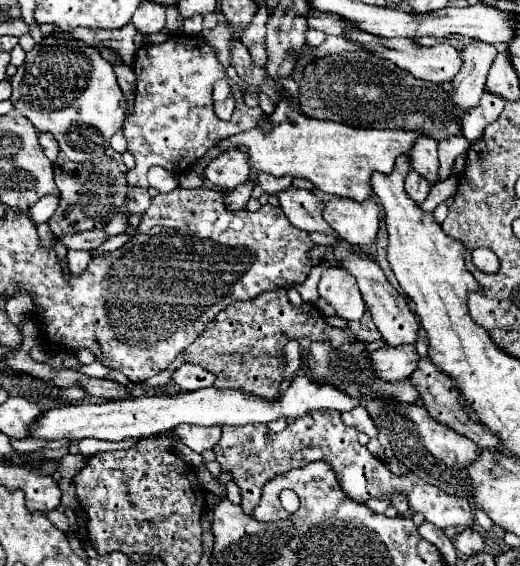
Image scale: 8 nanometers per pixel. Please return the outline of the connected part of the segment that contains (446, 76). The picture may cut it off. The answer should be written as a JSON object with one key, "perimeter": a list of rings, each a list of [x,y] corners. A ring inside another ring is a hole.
{"perimeter":[[[352,30],[352,34],[346,34],[344,38],[350,40],[350,42],[360,42],[368,52],[392,62],[394,66],[400,66],[402,70],[408,70],[414,78],[422,78],[422,80],[428,80],[428,82],[436,82],[436,84],[452,82],[454,76],[458,74],[458,70],[462,68],[460,52],[456,48],[448,46],[448,44],[422,48],[420,44],[416,44],[410,38],[380,38],[380,36],[372,36],[372,34],[358,32],[358,30]]]}

